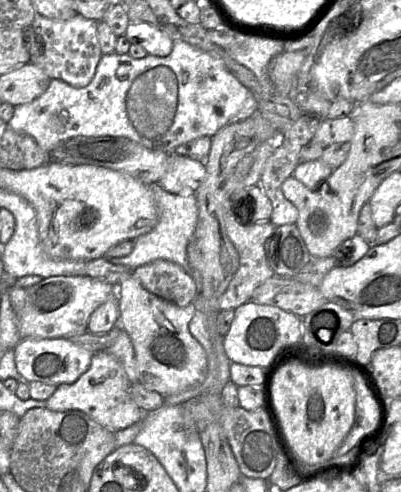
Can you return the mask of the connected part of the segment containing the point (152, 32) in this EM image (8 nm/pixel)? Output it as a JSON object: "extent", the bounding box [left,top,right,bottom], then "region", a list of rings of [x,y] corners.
{"extent":[124,23,174,57],"region":[[[130,23],[124,36],[152,56],[166,57],[174,46],[174,41],[166,33],[148,23]]]}

